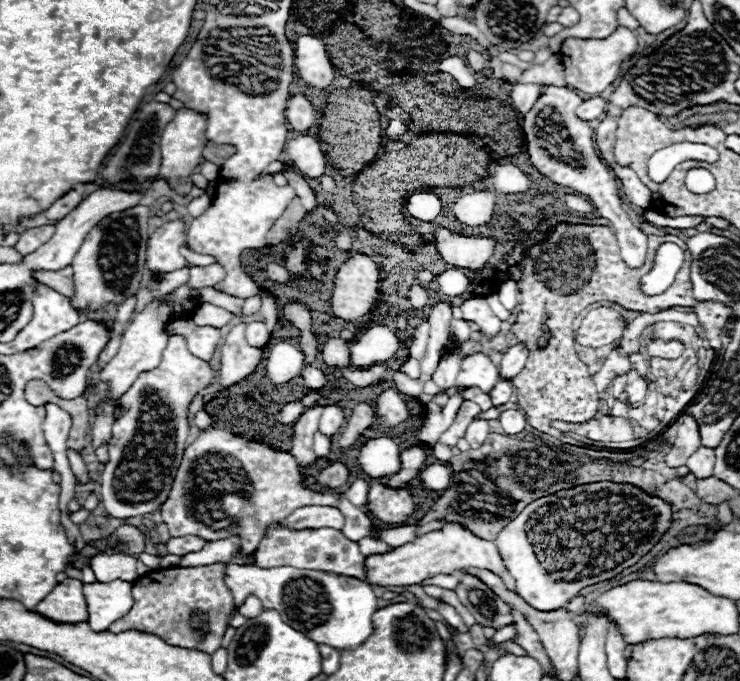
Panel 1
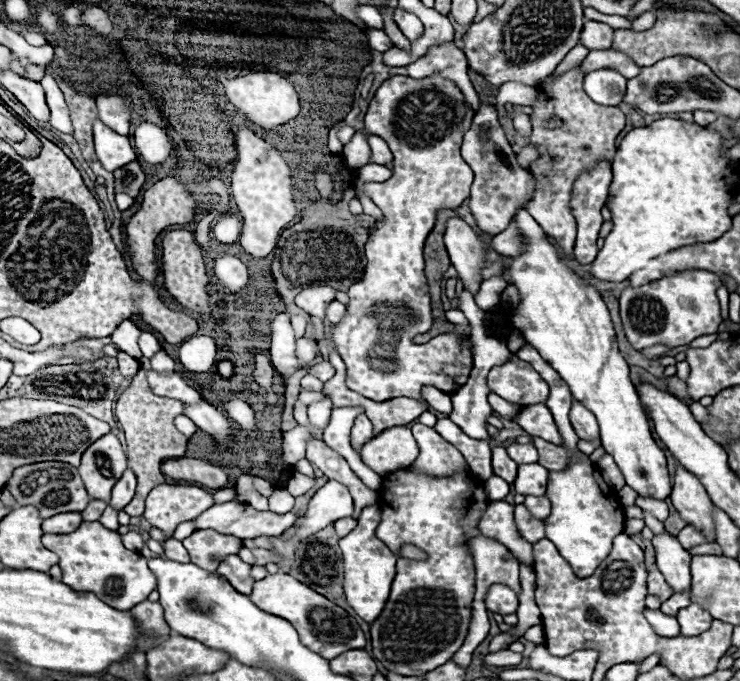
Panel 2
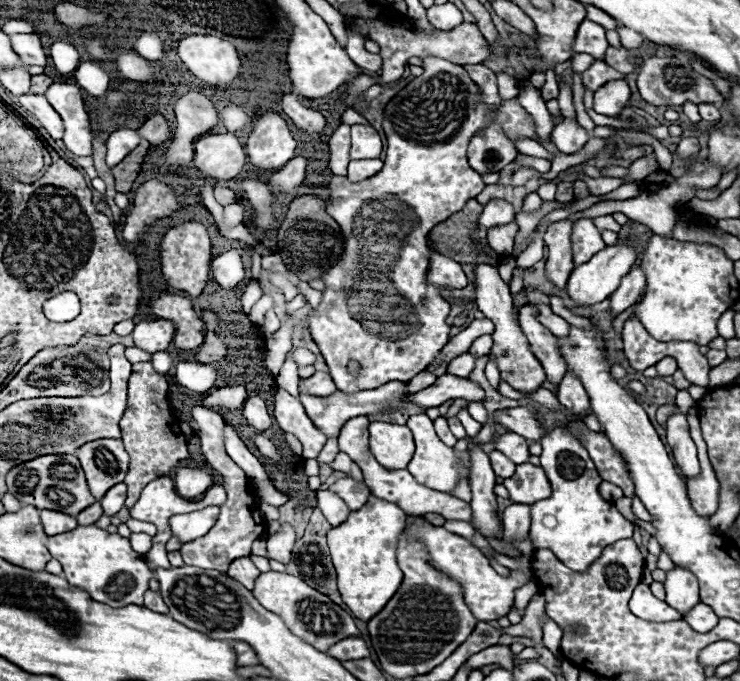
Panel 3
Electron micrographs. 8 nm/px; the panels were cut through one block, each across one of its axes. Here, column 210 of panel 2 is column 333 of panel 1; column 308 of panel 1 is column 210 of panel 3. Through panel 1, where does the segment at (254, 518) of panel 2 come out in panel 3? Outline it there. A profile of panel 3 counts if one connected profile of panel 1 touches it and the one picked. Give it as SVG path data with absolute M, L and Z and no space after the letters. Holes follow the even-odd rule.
M208 506L196 512L188 512L188 514L176 514L170 518L170 526L172 526L172 534L178 536L184 542L190 542L192 538L200 538L208 532L208 528L214 526L214 522L218 520L218 506Z

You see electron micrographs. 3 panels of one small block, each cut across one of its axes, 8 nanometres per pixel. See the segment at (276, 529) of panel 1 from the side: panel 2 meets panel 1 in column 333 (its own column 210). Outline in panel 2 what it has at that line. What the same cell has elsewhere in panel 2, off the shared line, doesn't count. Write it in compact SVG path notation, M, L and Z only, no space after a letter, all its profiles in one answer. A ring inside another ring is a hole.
M196 530L190 538L184 538L184 546L190 554L190 562L208 572L216 572L218 564L226 556L238 554L242 540L236 536L220 534L216 530Z

